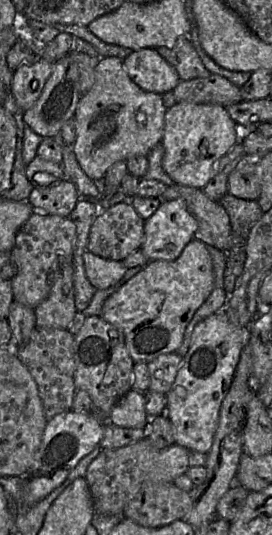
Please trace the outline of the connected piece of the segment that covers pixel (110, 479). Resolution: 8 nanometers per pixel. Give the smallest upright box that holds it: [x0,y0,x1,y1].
[85,437,189,515]

